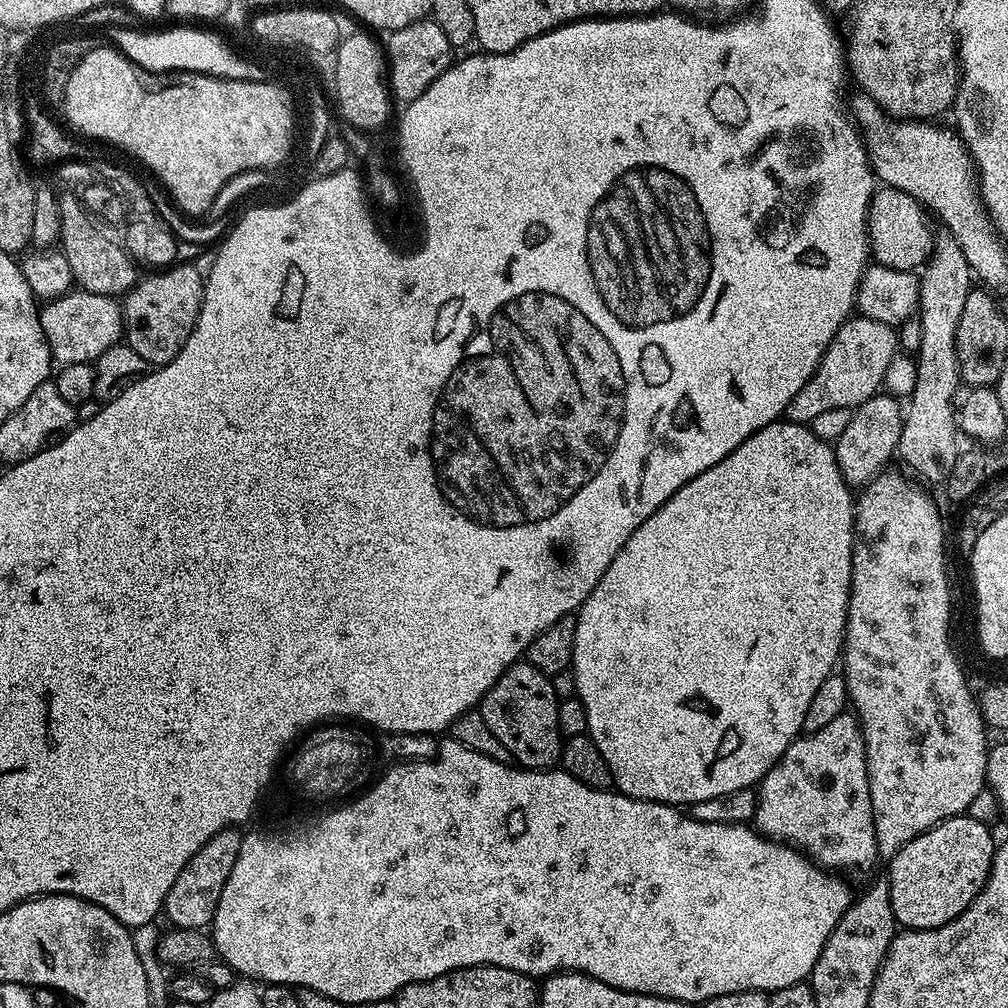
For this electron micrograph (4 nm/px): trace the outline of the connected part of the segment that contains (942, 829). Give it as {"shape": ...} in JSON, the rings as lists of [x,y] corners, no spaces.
{"shape":[[[969,814],[951,816],[948,820],[935,824],[921,836],[915,836],[906,846],[902,846],[887,861],[890,904],[894,918],[901,929],[937,928],[962,914],[974,902],[974,898],[984,889],[992,869],[992,859],[996,857],[997,841],[992,841],[991,827]]]}

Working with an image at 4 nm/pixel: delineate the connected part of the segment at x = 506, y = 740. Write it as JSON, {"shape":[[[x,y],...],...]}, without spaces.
{"shape":[[[517,662],[509,666],[502,678],[494,682],[494,686],[490,686],[478,705],[478,711],[490,732],[506,746],[519,767],[548,770],[562,756],[562,733],[558,726],[559,704],[551,679],[539,672],[533,664]]]}

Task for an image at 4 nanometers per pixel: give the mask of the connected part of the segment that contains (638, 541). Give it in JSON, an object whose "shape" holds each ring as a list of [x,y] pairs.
{"shape":[[[781,418],[774,424],[767,424],[765,428],[758,430],[750,438],[746,438],[746,442],[742,442],[742,446],[738,446],[738,450],[726,454],[726,458],[722,458],[722,462],[718,462],[714,466],[710,466],[710,470],[698,474],[698,478],[690,478],[690,482],[686,482],[686,486],[679,488],[661,508],[654,510],[654,514],[650,514],[650,518],[646,518],[646,522],[642,522],[638,526],[638,530],[634,530],[634,534],[630,534],[630,538],[626,538],[626,546],[622,546],[622,550],[618,550],[614,562],[610,562],[606,574],[602,574],[598,586],[594,586],[594,590],[590,590],[588,597],[580,603],[579,609],[575,613],[576,629],[572,639],[570,671],[574,674],[576,696],[579,697],[586,710],[587,735],[591,736],[592,741],[598,746],[602,758],[606,758],[606,766],[610,766],[610,774],[615,787],[623,795],[632,796],[636,800],[654,800],[657,804],[691,806],[698,802],[706,802],[706,798],[718,798],[722,794],[734,794],[734,790],[759,785],[760,781],[764,779],[764,775],[778,762],[778,758],[782,758],[785,750],[792,745],[793,740],[801,735],[806,718],[806,706],[810,706],[810,698],[814,698],[818,686],[822,686],[822,682],[826,682],[826,678],[833,675],[835,668],[832,667],[835,664],[837,667],[842,656],[844,627],[848,621],[848,599],[852,589],[852,545],[856,531],[856,506],[853,489],[844,483],[842,474],[838,470],[835,447],[829,441],[827,444],[818,433],[811,432],[812,430],[807,424],[794,424],[787,418]]]}

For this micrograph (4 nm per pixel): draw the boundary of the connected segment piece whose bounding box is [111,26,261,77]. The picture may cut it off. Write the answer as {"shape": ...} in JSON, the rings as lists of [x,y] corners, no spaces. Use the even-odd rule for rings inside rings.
{"shape":[[[199,27],[168,28],[165,32],[135,32],[132,28],[116,28],[112,32],[111,43],[121,52],[132,52],[140,56],[148,68],[208,68],[212,72],[227,73],[230,76],[261,76],[260,71],[247,66],[247,59],[239,58],[216,36],[208,32],[199,32]]]}

